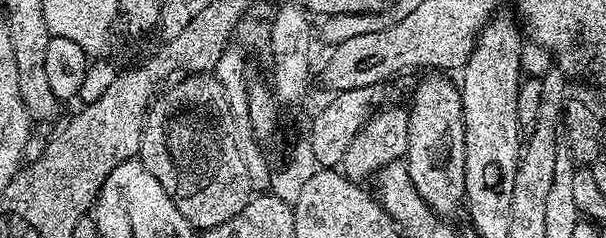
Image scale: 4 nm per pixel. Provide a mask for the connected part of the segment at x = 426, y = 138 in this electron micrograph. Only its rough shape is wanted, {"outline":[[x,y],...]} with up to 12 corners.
{"outline":[[428,71],[408,109],[406,164],[448,219],[464,201],[460,90]]}

